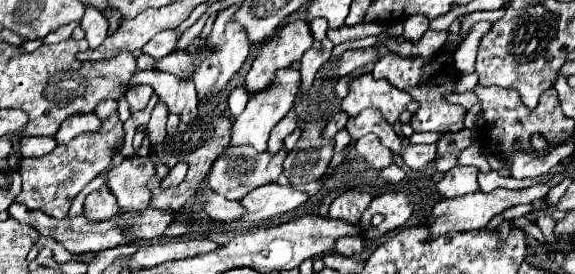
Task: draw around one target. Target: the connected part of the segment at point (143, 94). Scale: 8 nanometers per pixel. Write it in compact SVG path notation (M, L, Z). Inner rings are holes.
M140 84L140 86L132 86L128 92L126 92L126 100L130 104L130 112L138 112L142 108L146 108L150 96L154 94L152 86L148 84Z

